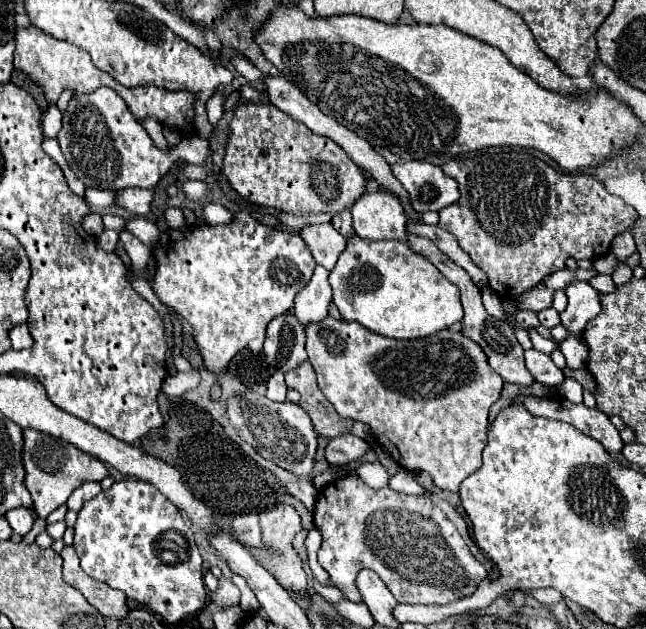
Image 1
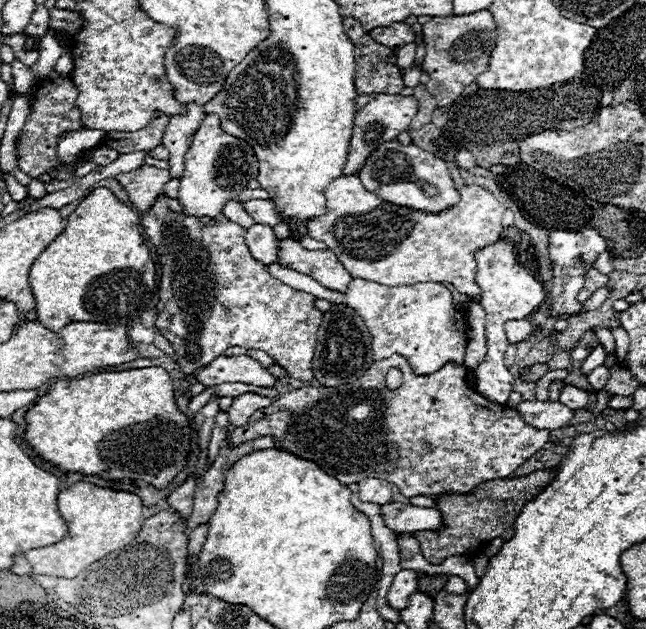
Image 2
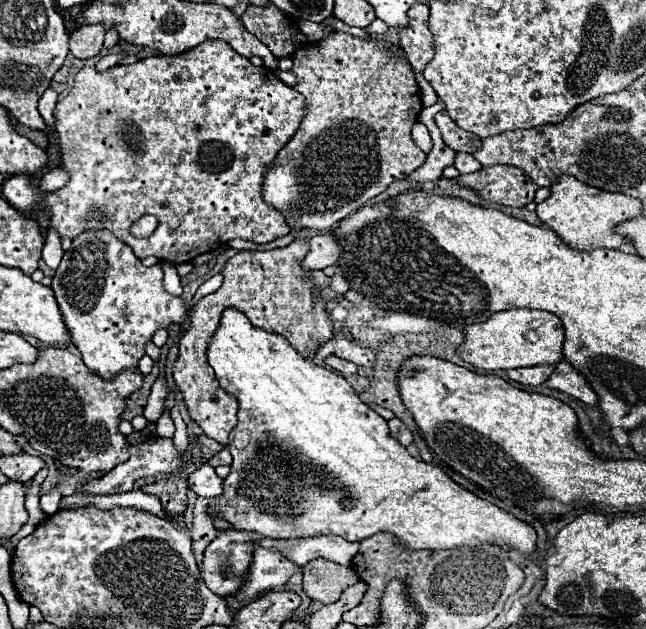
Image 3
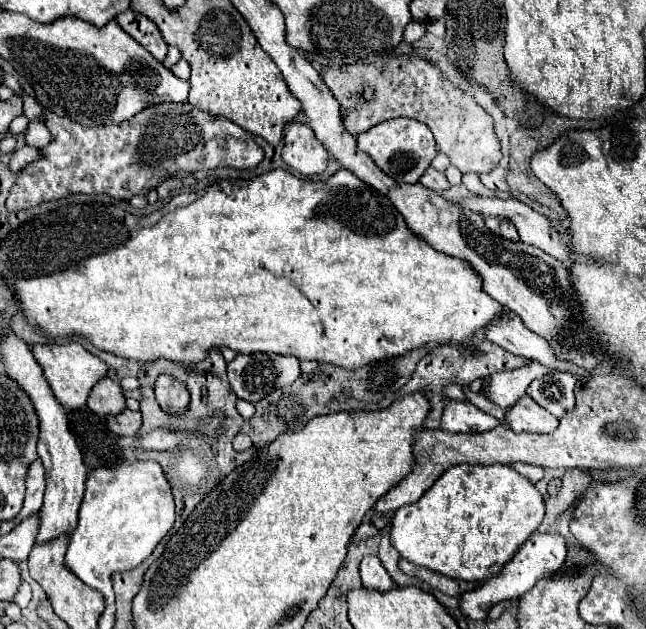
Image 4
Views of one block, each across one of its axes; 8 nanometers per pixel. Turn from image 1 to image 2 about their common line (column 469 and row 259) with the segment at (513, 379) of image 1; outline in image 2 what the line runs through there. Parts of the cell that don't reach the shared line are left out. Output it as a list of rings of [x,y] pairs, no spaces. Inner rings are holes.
[[[278,240],[278,248],[282,248],[282,252],[278,252],[278,260],[274,260],[276,264],[286,264],[298,272],[306,272],[326,288],[344,292],[352,280],[330,250],[306,250],[294,240]]]

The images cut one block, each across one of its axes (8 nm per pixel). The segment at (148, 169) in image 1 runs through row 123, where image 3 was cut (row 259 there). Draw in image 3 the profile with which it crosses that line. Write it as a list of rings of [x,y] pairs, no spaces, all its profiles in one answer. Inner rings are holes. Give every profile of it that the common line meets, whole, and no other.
[[[84,232],[72,240],[72,248],[64,254],[56,274],[52,278],[52,290],[60,304],[64,324],[72,334],[72,344],[82,352],[84,364],[96,372],[102,380],[114,380],[116,374],[126,368],[136,368],[138,360],[144,356],[144,344],[152,340],[158,328],[168,324],[182,324],[186,318],[186,306],[178,296],[170,296],[162,288],[162,268],[142,266],[134,256],[132,248],[116,240],[110,232]]]

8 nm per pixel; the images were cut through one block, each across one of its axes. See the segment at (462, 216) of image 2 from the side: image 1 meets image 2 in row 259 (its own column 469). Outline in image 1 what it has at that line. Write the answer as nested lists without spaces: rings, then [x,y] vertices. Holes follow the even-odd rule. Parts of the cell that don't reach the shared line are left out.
[[[330,316],[324,318],[324,322],[312,324],[306,328],[306,352],[308,352],[308,360],[312,362],[316,374],[318,374],[318,386],[322,390],[322,394],[332,402],[332,406],[336,408],[338,414],[348,416],[352,420],[360,420],[366,422],[372,428],[372,434],[376,436],[376,440],[388,448],[390,456],[406,470],[410,472],[428,472],[434,480],[434,484],[440,490],[450,490],[450,492],[458,492],[460,482],[470,476],[482,462],[482,450],[486,446],[486,428],[488,428],[488,410],[490,406],[500,398],[502,392],[502,384],[504,380],[488,366],[488,358],[482,352],[482,348],[472,342],[470,338],[466,338],[462,332],[452,332],[452,330],[442,330],[436,332],[432,336],[426,336],[422,340],[392,340],[392,338],[384,338],[380,334],[374,334],[370,330],[366,330],[364,326],[356,324],[356,322],[342,322],[342,320],[334,320]]]

